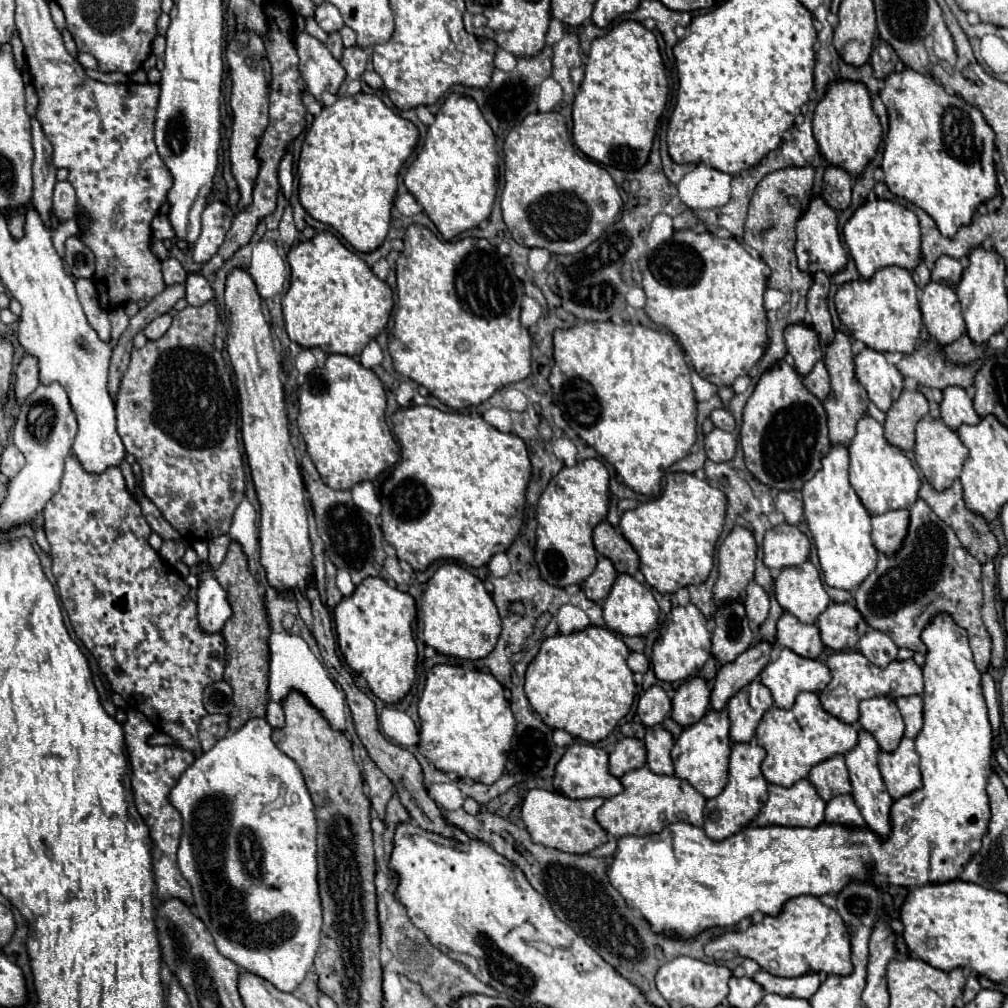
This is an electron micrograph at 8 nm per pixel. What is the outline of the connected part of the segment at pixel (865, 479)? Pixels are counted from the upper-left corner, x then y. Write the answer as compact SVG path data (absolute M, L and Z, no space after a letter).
M864 416L858 422L858 432L848 448L849 481L856 496L864 504L870 516L878 516L888 510L910 508L918 500L918 490L922 488L922 478L896 446L890 446L884 438L884 428L872 416Z

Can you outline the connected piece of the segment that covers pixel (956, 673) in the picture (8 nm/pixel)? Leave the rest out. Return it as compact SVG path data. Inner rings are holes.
M938 614L932 624L922 632L922 640L928 648L926 654L926 666L922 668L924 672L924 726L920 730L920 734L916 736L916 752L920 756L920 770L922 770L922 788L914 790L910 796L902 796L900 800L896 800L892 804L892 832L890 838L886 842L880 842L880 838L868 830L868 828L846 828L846 826L830 826L830 824L820 824L818 828L786 828L786 826L766 826L766 828L758 828L758 826L748 826L742 832L722 840L722 842L714 842L710 840L702 828L696 828L692 824L686 822L674 822L668 824L666 828L662 828L662 832L658 834L644 834L644 836L622 836L618 838L618 848L616 854L608 866L608 878L612 882L612 886L624 896L626 904L630 904L630 908L636 908L642 912L642 916L646 918L646 922L650 924L652 932L660 934L660 936L672 936L676 940L694 940L698 934L702 934L708 928L734 928L742 918L750 918L754 912L762 912L766 916L778 916L782 912L784 902L788 902L790 898L802 896L802 894L810 894L810 896L824 896L824 894L832 894L836 896L848 882L852 880L874 880L876 884L898 884L898 886L924 886L924 884L944 884L944 882L952 882L960 876L962 868L970 862L970 858L980 850L980 840L982 836L988 832L988 822L990 822L990 806L988 806L988 794L986 794L986 784L988 784L988 776L990 776L990 760L992 756L992 728L986 714L986 704L984 704L984 696L982 696L982 686L980 686L980 672L974 666L972 660L972 652L968 646L968 634L966 630L962 630L960 626L954 624L954 620L948 614Z

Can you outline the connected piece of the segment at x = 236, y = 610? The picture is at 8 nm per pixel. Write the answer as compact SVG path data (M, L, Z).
M230 542L228 554L220 568L216 570L218 582L228 590L232 616L226 620L222 634L226 638L226 650L228 650L228 664L224 672L224 680L234 688L234 708L230 712L230 730L242 728L250 718L264 718L266 706L268 706L268 636L270 636L270 624L266 614L264 598L258 592L258 580L248 570L248 558L242 552L242 546L238 542Z

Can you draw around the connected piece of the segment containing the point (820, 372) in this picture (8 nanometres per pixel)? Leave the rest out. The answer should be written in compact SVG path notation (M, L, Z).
M822 360L816 362L812 372L802 378L802 384L808 388L808 392L818 396L818 400L822 400L822 402L826 400L826 396L830 394L830 376L828 376L826 366L824 366Z

